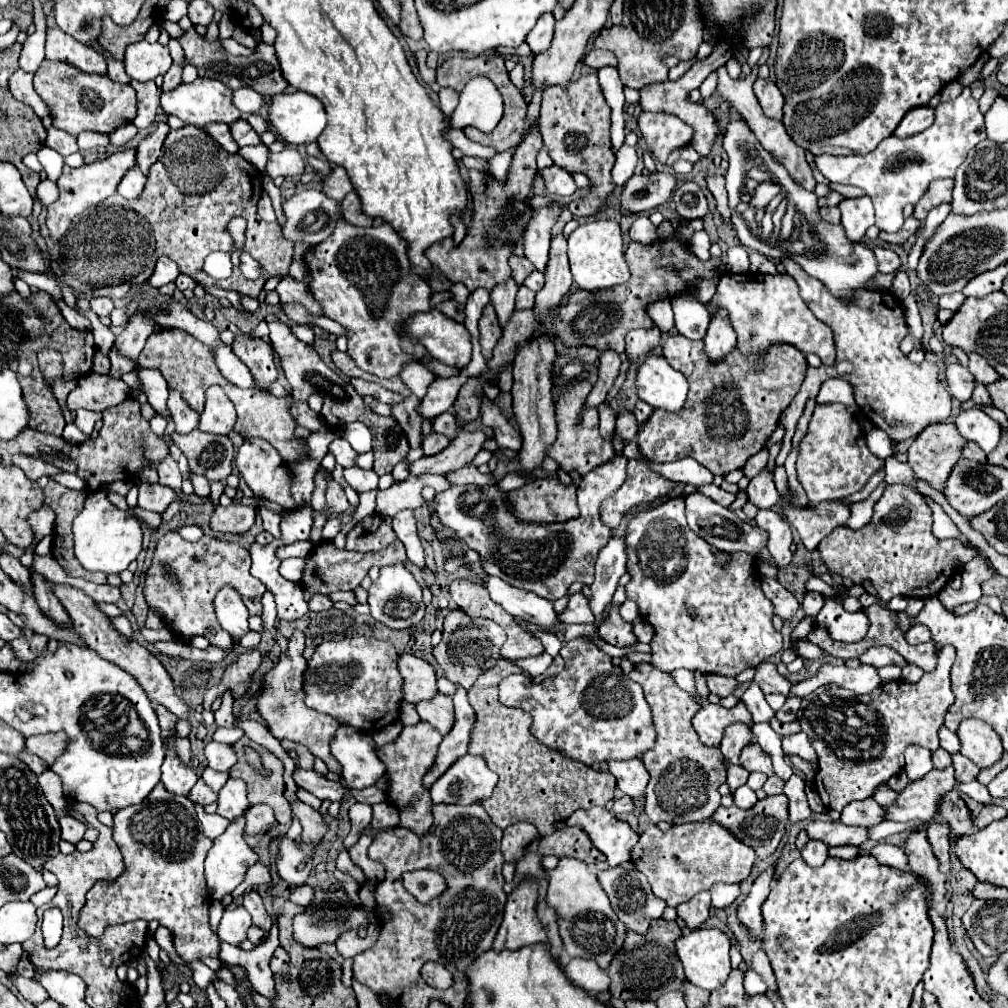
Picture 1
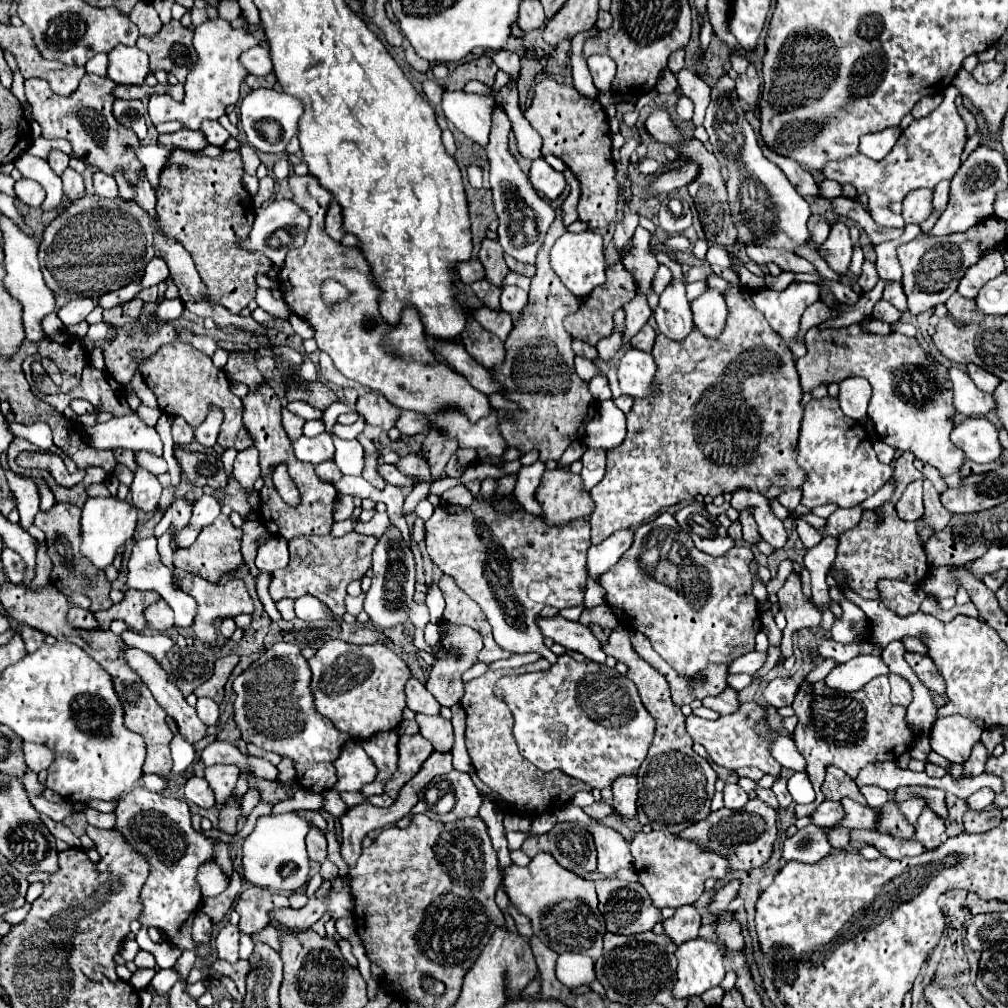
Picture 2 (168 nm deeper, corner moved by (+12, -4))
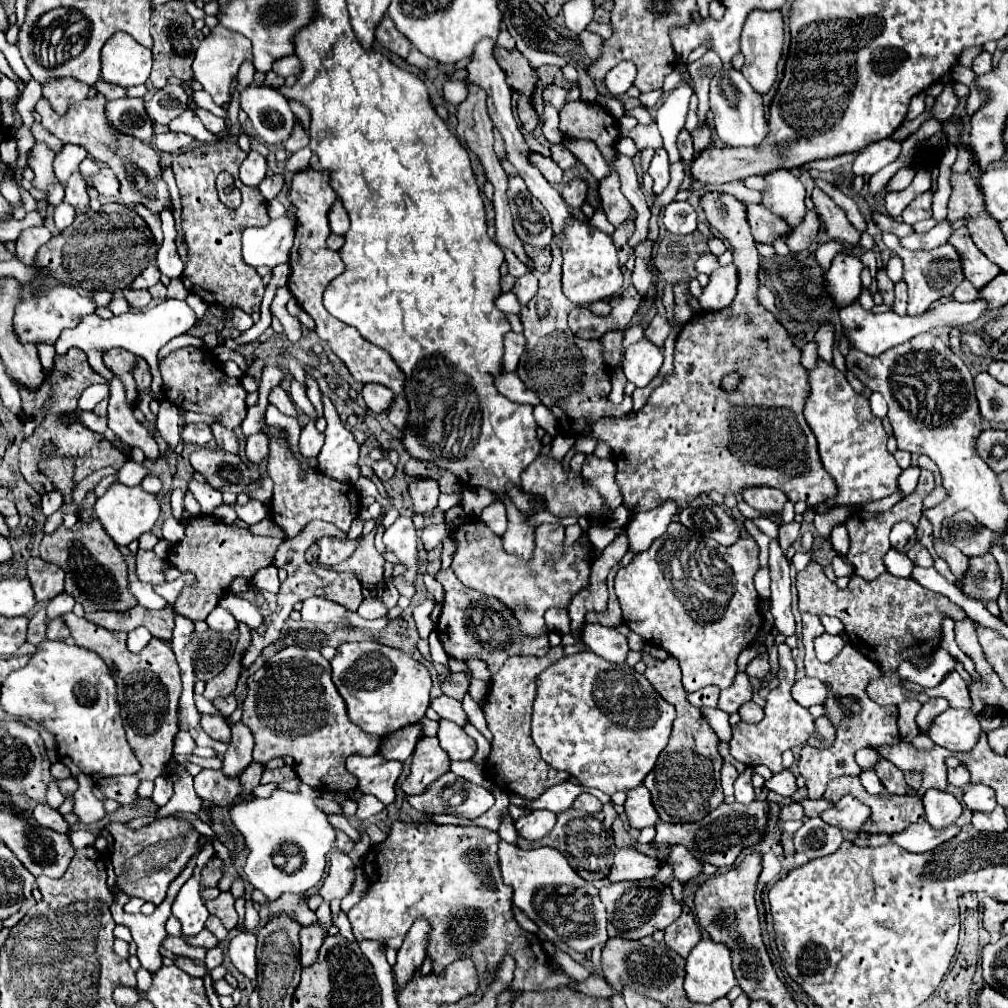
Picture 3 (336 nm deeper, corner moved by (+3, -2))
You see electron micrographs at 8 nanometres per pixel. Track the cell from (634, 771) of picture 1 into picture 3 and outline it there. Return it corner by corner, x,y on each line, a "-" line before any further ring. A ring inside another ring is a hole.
643,784
639,788
633,788
627,792
625,814
629,818
629,826
637,828
637,830
657,824
659,814
655,812
655,808
651,804
651,794
647,792
647,788

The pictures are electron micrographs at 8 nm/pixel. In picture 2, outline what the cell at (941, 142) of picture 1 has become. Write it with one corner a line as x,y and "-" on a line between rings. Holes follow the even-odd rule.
948,86
942,104
928,116
914,120
902,132
900,140
896,142
896,146
890,150
886,158
874,162
864,154
858,154
838,162
828,162
822,168
822,176
838,184
852,184
860,196
868,196
868,212
876,224
891,229
904,228
905,222
902,216
894,214
890,210
890,204
902,202
910,190
916,188
932,190
938,182
950,180
960,166
960,158
968,136
966,136
966,124
960,118
958,108
954,104
956,96
958,90
954,86

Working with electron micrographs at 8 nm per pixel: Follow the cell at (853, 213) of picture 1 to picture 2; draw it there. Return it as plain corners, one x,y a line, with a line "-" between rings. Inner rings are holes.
834,222
828,240
822,244
824,260
830,264
832,270
838,274
846,274
850,258
852,258
852,240
848,232
848,224

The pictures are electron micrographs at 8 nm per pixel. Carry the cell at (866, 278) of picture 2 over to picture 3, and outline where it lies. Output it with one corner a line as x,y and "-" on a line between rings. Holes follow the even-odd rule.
883,268
877,272
875,280
877,280
877,290
883,296
883,304
885,306
893,306
893,298
895,298
895,294
893,294
893,282
889,280
889,276
885,274

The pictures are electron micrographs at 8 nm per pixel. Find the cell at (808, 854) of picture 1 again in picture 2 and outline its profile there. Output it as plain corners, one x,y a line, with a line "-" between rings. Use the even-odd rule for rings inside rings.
808,824
806,828
800,828
792,838
784,840
782,856
784,856
784,860
798,860
798,862
806,862
806,864
816,864
830,850
832,848
828,844
826,834
822,834
818,826

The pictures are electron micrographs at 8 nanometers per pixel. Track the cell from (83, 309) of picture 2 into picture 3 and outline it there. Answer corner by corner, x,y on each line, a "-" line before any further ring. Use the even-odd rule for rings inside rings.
55,284
51,288
41,290
37,296
23,296
19,306
15,308
13,328
23,344
55,344
55,340
61,336
61,330
75,328
79,320
91,312
95,312
95,302
81,294
77,288
67,284

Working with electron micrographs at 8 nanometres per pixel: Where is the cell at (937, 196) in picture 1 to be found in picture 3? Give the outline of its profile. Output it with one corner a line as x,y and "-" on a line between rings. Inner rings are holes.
923,192
921,196
917,196
905,210
903,210
903,222
907,224
915,224
919,220
927,220
931,216
931,198
933,192

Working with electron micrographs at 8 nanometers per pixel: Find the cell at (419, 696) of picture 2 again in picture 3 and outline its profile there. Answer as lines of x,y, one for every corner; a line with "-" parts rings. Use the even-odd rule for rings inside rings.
439,696
435,700
431,700
431,708
445,720
451,720
455,722
457,726
465,726
469,720
467,720
467,714
465,710
461,708
461,702
459,700
451,700
449,696

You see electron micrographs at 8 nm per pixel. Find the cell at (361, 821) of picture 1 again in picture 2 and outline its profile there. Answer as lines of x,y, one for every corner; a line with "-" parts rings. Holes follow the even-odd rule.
388,730
388,732
378,732
374,736
370,736
368,740
362,742
362,748
366,750
366,754
372,758
372,762
378,768
378,776
372,784
366,784
360,792
368,798
374,794
382,794
384,792
384,784
386,780
394,774
396,770
396,760
398,760
398,732

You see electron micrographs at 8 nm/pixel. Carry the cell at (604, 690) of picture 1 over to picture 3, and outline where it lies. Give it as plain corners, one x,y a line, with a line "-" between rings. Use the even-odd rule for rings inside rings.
587,650
565,656
539,674
531,736
549,766
571,774
585,788
597,788
611,796
619,790
631,790
643,784
669,742
673,720
675,706
667,704
643,674
637,674
627,664
611,664

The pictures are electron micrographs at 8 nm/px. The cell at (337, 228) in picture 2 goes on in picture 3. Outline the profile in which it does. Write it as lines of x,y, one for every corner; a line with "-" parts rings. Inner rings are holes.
335,200
335,204
329,210
329,226
333,234
345,234
349,230
349,216
341,200

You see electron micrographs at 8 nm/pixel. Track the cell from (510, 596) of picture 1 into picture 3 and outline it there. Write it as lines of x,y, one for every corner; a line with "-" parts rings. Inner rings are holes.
585,624
581,640
591,648
591,652
599,654
609,662
623,664
627,660
627,636
619,634
615,628
605,628
601,624

